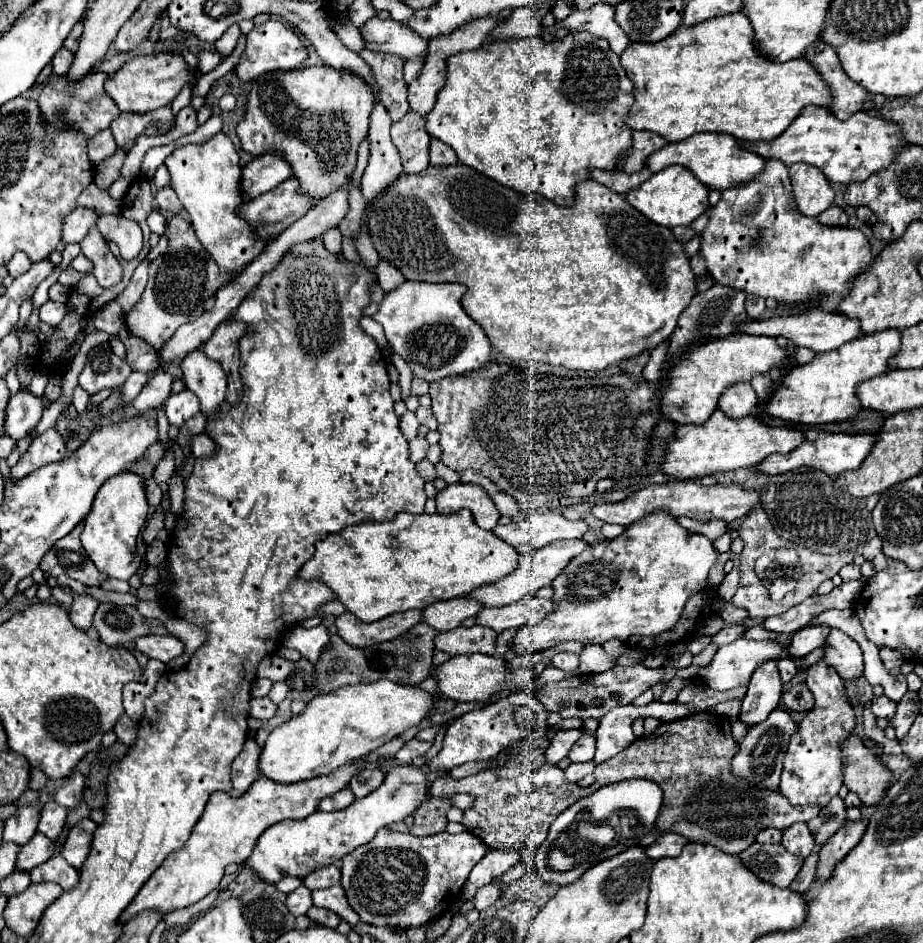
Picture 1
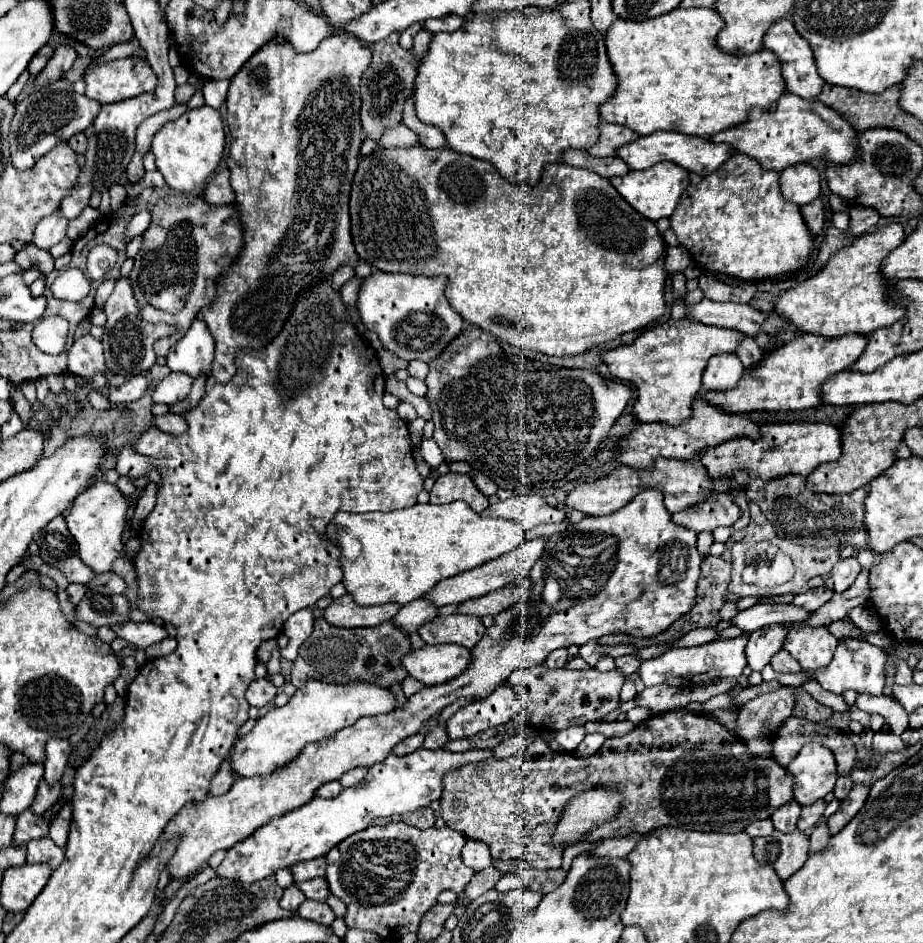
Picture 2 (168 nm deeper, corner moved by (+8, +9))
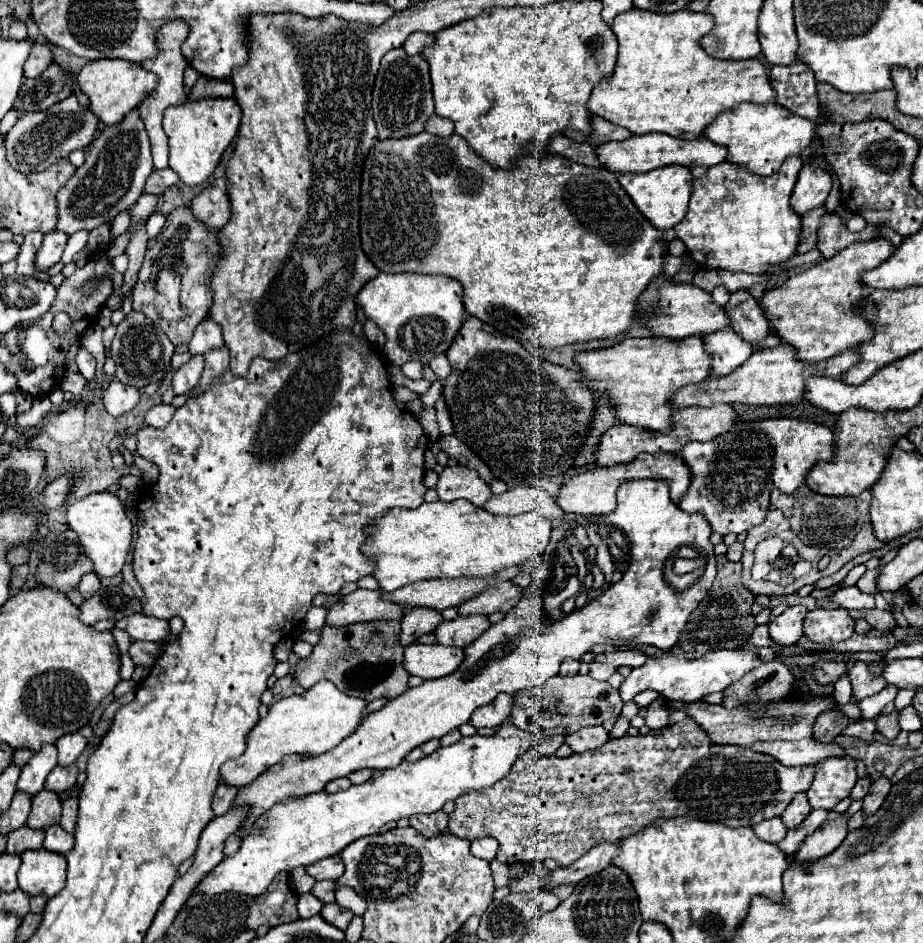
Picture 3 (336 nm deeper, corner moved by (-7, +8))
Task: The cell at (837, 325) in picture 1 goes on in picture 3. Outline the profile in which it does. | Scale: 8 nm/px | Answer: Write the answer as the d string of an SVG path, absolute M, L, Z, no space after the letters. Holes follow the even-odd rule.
M654 278L650 282L648 290L640 298L640 312L656 310L656 316L648 322L648 328L654 336L664 336L672 340L680 340L692 334L710 334L716 330L724 330L726 326L732 326L730 316L724 306L718 306L710 300L710 294L694 284L672 284L670 278Z

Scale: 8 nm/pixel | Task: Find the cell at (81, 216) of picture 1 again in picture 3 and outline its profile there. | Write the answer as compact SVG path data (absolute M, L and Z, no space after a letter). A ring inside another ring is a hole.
M58 230L44 236L42 246L36 254L36 272L42 272L42 270L50 268L52 264L56 264L66 248L66 242L68 242L68 236L64 232L58 232Z

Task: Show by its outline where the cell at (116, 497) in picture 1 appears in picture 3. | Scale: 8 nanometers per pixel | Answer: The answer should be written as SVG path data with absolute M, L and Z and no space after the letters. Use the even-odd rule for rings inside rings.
M98 492L78 500L68 508L68 524L78 534L78 540L84 546L86 556L94 562L94 572L98 576L120 574L132 542L132 522L126 514L124 502L116 494Z

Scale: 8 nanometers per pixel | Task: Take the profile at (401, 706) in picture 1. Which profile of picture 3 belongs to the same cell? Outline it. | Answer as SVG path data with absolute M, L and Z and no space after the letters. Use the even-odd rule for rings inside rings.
M320 680L304 694L286 696L278 702L274 702L268 710L266 718L260 718L260 722L254 726L254 730L248 734L248 748L246 752L236 758L228 760L220 774L222 782L232 786L246 786L252 780L256 780L262 772L268 768L280 764L290 754L322 754L332 750L336 744L340 744L344 738L348 738L364 718L368 718L368 702L362 698L352 698L328 680Z

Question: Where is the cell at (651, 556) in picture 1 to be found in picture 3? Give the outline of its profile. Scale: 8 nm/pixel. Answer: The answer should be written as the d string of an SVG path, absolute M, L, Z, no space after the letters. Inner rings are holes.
M630 480L622 484L618 488L618 506L612 514L584 516L578 520L578 524L570 528L564 526L560 532L552 530L542 564L532 572L530 588L526 588L520 602L504 616L504 620L492 624L484 634L480 634L480 638L476 638L476 642L472 642L466 648L466 660L454 674L438 680L424 680L420 686L408 688L404 694L390 700L382 710L372 712L360 724L360 730L344 738L336 748L320 756L294 754L280 766L274 766L272 770L256 778L252 784L240 788L238 796L232 802L232 810L248 808L248 814L236 836L242 840L256 826L258 818L264 816L272 806L290 798L304 798L306 794L320 792L330 780L350 776L360 768L386 770L398 766L406 758L406 754L412 752L416 746L432 738L442 738L450 730L460 728L464 722L470 720L476 708L490 704L500 692L516 694L518 690L542 686L548 678L558 674L558 668L564 658L580 660L596 644L610 644L618 648L650 644L660 650L670 650L684 632L684 626L688 626L692 610L696 610L696 606L700 606L700 602L708 596L708 590L712 590L712 582L716 578L718 568L710 534L712 530L704 516L686 514L670 500L670 488L666 482ZM576 528L580 528L578 536ZM592 546L596 546L598 552L592 552ZM682 562L688 562L688 570L680 568ZM668 570L676 574L676 586L668 584ZM688 576L692 576L694 580L686 588L680 588L680 582L688 580Z

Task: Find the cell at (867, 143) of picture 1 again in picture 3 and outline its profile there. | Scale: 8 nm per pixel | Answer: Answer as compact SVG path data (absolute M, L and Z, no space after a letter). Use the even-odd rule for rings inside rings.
M770 102L770 104L740 104L732 110L720 114L716 118L716 122L712 122L706 128L704 136L708 140L728 148L728 158L726 158L728 162L748 166L748 170L752 170L754 174L770 176L776 170L780 170L780 166L784 164L784 160L788 156L800 154L802 150L812 146L818 124L826 124L826 122L828 122L826 116L820 116L818 122L812 122L808 118L792 114L788 108L784 108L776 102Z

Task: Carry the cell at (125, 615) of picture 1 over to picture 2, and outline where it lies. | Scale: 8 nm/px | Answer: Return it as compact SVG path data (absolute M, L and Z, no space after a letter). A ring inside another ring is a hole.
M107 587L87 589L77 605L77 619L93 627L121 625L129 621L129 601L123 595L111 593Z

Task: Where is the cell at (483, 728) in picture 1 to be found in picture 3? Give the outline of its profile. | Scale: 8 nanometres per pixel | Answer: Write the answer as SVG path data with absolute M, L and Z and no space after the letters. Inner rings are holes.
M498 694L496 702L482 706L480 710L476 710L470 718L470 724L474 728L484 728L484 726L500 726L510 718L512 712L512 702L514 696L512 694Z

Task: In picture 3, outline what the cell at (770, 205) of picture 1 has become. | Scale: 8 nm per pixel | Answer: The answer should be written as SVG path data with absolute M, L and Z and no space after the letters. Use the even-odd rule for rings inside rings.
M790 156L782 168L772 176L756 176L744 166L736 166L730 162L722 162L718 166L708 168L708 172L694 180L690 206L680 224L674 226L676 236L684 240L688 254L702 266L714 270L730 270L730 272L748 272L762 274L770 266L780 266L796 256L796 248L800 244L802 216L790 208L790 194L794 190L798 172L802 168L802 160L798 156Z

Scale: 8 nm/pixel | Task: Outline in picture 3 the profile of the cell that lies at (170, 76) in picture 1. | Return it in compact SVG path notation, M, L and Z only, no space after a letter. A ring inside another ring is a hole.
M94 60L88 62L76 76L80 90L88 94L90 108L104 124L120 122L132 108L136 108L156 88L156 74L144 70L140 64L128 60Z

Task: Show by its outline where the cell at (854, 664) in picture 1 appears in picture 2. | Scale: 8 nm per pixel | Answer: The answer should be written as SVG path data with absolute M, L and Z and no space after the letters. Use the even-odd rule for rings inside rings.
M845 639L845 641L839 641L837 653L833 655L831 663L829 663L827 667L823 667L823 669L817 669L817 671L813 672L777 673L771 665L768 664L761 671L761 675L762 680L765 682L776 680L781 685L787 686L802 686L805 681L813 679L813 681L817 681L825 691L831 691L831 693L837 693L837 695L845 693L847 689L855 689L855 691L871 693L871 695L881 695L883 685L885 685L885 677L887 677L885 665L887 665L887 655L885 655L883 649L879 649L879 647L875 647L875 645L869 645L869 643L865 643L865 641Z

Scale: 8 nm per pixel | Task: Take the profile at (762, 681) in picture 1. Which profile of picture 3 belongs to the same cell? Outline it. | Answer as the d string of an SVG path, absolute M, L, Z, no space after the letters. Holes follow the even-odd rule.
M790 606L786 608L770 626L770 638L776 646L792 646L802 638L802 622L806 618L806 606Z

